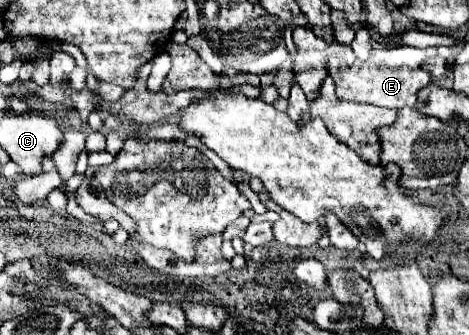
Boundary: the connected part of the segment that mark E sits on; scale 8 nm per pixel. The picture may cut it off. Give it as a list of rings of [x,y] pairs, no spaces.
[[[393,45],[393,65],[380,64],[374,66],[370,61],[356,61],[354,65],[342,67],[336,59],[328,61],[328,73],[336,83],[338,97],[352,97],[352,103],[370,103],[378,107],[414,107],[418,89],[432,83],[432,75],[421,69],[417,62],[415,47]]]

